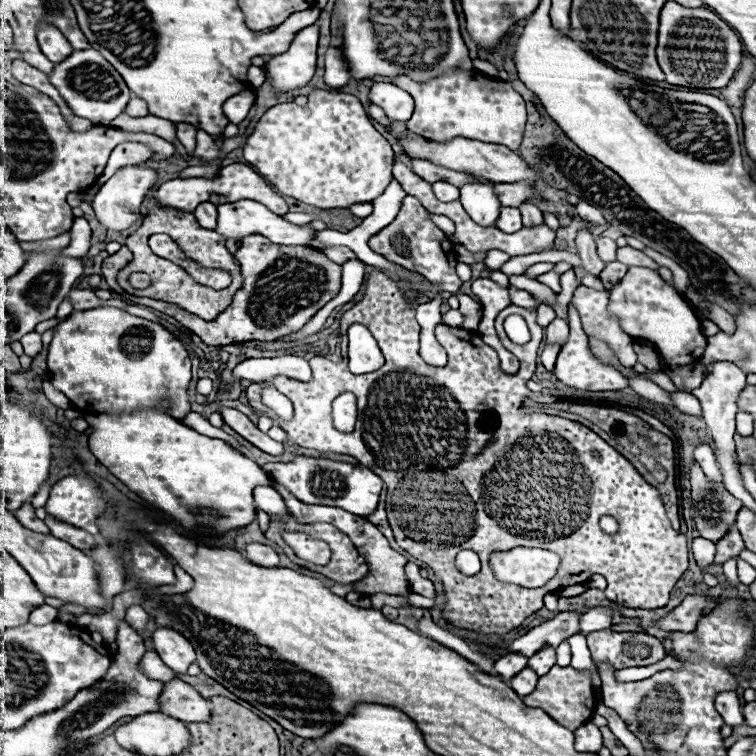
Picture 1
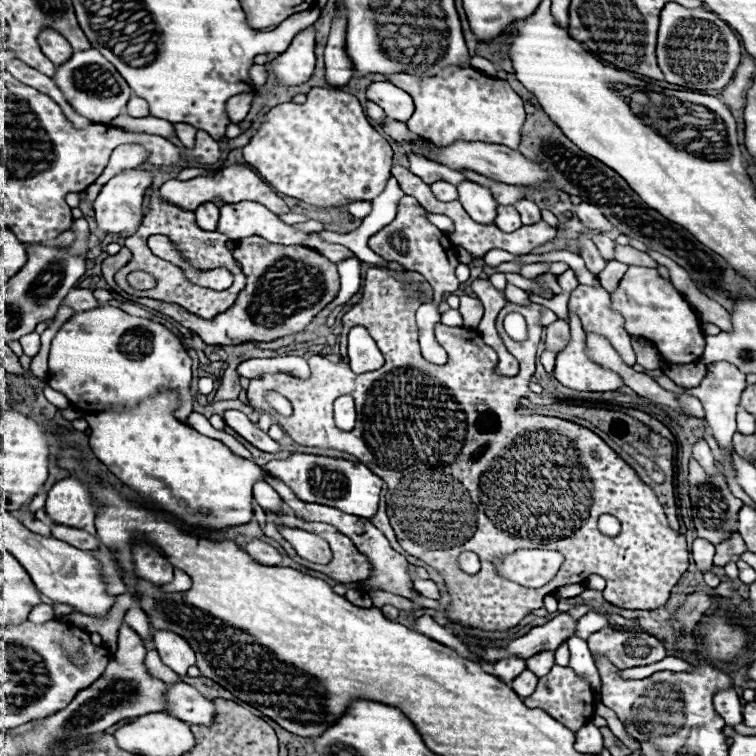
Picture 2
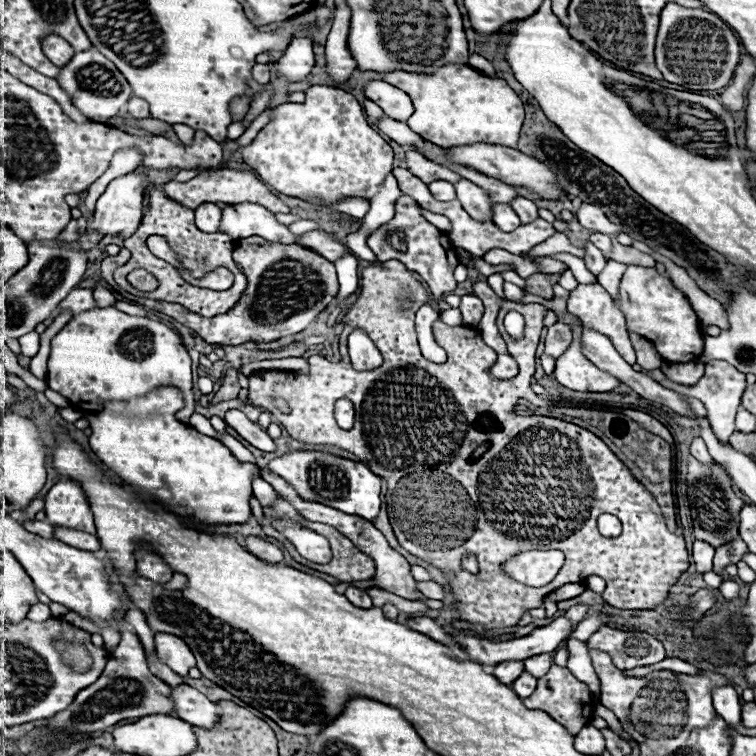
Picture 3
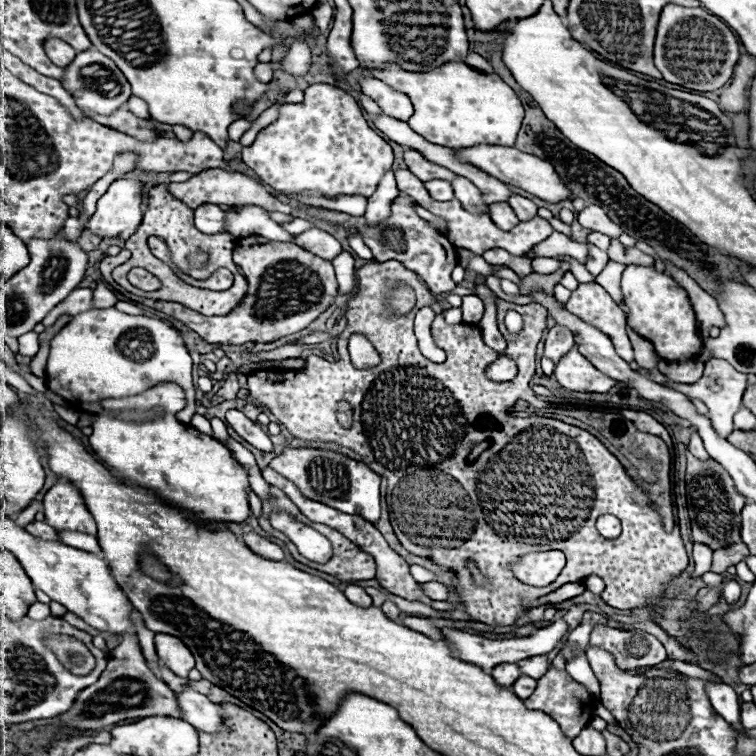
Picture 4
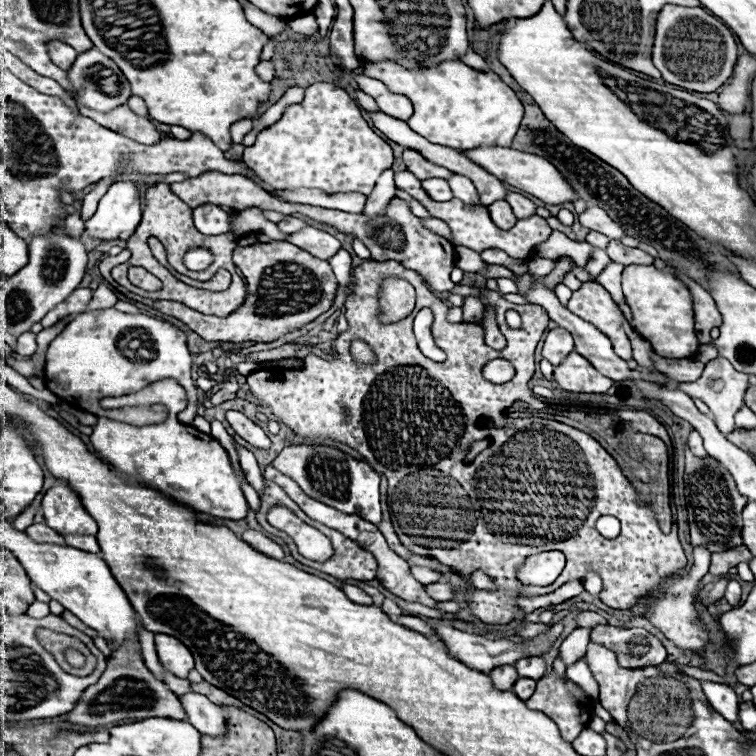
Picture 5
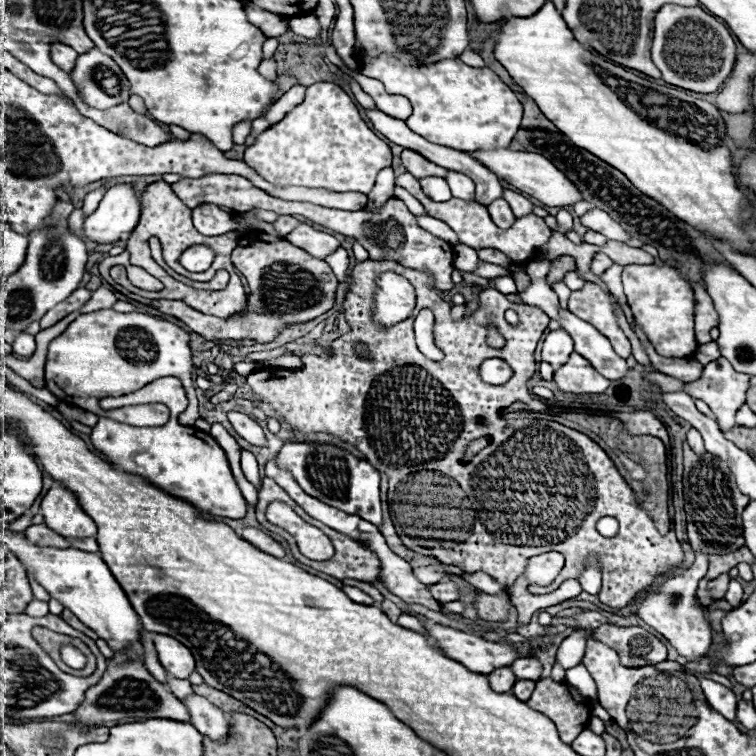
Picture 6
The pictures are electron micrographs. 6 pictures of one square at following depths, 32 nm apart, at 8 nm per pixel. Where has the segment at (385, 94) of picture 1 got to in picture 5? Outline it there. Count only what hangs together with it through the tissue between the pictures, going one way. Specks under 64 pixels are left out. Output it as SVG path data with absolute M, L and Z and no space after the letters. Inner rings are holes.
M356 76L356 82L360 84L360 88L372 96L380 108L380 112L392 116L392 118L398 118L398 120L408 120L412 116L412 104L406 96L402 94L394 94L390 92L380 80L374 80L374 78L368 78L368 76Z

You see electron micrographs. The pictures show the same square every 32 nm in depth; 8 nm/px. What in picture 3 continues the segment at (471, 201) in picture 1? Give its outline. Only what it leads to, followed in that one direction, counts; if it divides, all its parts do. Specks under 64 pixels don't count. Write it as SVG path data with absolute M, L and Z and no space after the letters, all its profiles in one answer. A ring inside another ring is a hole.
M460 180L454 184L456 186L456 194L458 200L462 202L464 210L474 218L474 220L492 220L492 206L494 202L490 200L488 192L476 184L472 184L470 180Z

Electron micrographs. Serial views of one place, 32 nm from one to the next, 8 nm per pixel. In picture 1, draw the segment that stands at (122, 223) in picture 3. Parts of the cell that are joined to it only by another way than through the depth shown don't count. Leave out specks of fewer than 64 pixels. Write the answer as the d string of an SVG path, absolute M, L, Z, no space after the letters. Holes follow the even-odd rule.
M146 164L138 166L124 166L120 168L96 194L96 200L92 204L100 224L108 230L126 230L140 218L140 204L144 202L146 194L154 188L158 180L158 174L154 168L148 168Z

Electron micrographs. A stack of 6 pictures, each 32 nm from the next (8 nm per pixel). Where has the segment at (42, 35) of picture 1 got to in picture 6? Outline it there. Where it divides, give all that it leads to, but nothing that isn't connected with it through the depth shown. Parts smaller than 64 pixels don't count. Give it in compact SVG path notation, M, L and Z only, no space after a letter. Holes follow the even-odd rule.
M62 42L50 44L50 58L52 58L52 62L54 62L56 66L64 68L64 72L72 72L70 68L72 68L72 64L76 62L76 56L78 56L78 52L74 52L72 48L68 48L68 46L62 44Z

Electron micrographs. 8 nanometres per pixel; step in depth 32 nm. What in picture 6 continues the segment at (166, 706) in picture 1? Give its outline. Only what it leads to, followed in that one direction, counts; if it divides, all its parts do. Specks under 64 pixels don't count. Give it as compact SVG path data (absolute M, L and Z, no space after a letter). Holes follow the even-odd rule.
M190 694L182 702L188 708L192 726L196 726L204 736L210 736L214 740L224 740L228 736L230 720L226 712L222 712L220 708L216 708L214 704L204 700L204 696L198 694Z

